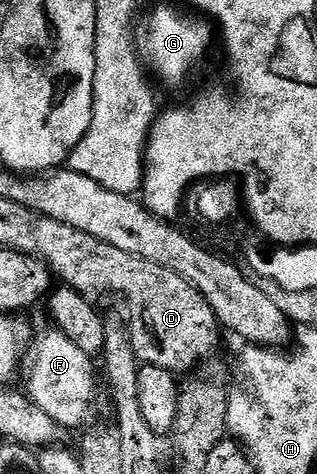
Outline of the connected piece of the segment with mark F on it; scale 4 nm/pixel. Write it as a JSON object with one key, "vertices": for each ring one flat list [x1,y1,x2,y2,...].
{"vertices":[[58,328,50,329,39,339,36,337,30,347,29,361,25,366,25,393,33,404,37,404,57,424,63,426,67,432,73,432,78,426,86,427,92,421,91,405,94,404,95,393,99,390,99,382,95,379,95,362,91,356,81,352,69,336]]}

